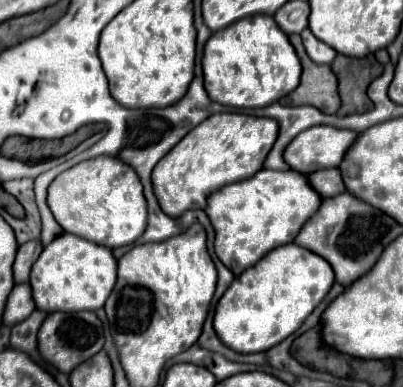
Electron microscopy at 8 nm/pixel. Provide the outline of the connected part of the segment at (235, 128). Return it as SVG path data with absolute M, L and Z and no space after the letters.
M216 113L208 117L208 121L192 129L152 171L152 183L156 185L162 211L170 217L180 217L188 209L204 209L210 191L256 175L264 167L276 137L278 123L268 117L242 113Z

